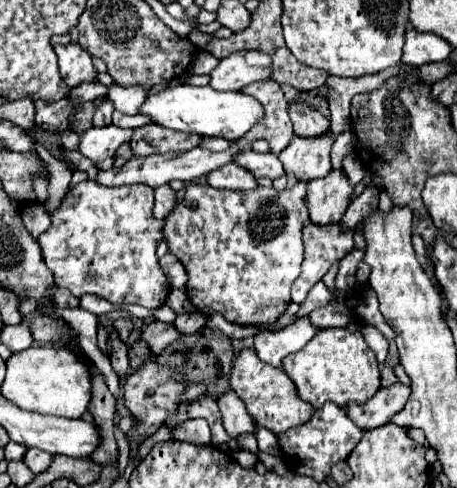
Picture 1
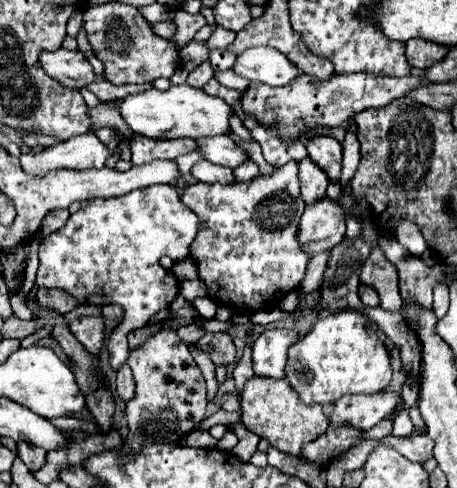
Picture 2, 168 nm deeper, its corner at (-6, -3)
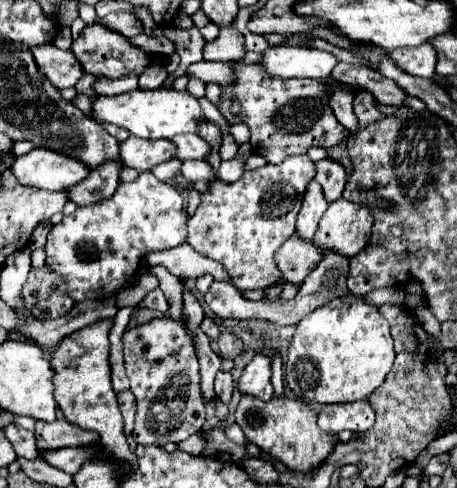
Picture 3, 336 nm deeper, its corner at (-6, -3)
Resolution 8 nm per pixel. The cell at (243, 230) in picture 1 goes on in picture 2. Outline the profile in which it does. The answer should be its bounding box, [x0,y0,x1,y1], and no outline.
[182,160,308,312]

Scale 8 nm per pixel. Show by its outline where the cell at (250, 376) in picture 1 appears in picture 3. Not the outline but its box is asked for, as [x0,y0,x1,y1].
[236,394,338,472]

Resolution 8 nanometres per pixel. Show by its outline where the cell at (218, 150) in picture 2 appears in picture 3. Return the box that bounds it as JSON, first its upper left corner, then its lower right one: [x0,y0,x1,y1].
[172,134,212,160]

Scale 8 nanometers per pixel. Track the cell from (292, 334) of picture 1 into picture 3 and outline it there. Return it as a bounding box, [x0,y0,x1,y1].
[238,352,274,400]

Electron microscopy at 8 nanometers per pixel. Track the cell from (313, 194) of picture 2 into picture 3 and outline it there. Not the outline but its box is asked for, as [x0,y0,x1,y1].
[296,178,328,240]

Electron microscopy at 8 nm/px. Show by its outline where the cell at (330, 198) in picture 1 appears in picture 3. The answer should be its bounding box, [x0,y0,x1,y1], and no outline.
[276,234,322,284]

